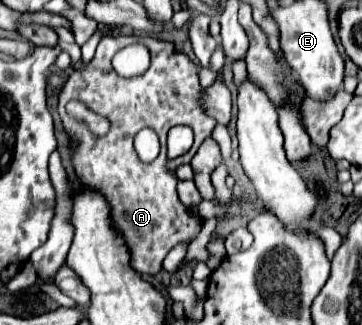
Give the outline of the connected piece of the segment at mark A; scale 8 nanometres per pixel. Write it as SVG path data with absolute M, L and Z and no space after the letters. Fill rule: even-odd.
M117 34L101 38L93 60L85 66L85 70L73 72L59 92L59 116L69 136L69 142L73 144L71 148L73 172L77 174L77 180L83 186L105 196L111 210L111 218L115 218L113 226L123 234L123 240L129 242L127 248L131 254L131 266L141 274L151 274L151 276L157 274L161 270L161 262L167 256L167 252L177 242L191 242L201 228L201 220L189 216L187 208L181 204L177 196L177 176L175 176L175 168L179 164L190 163L197 148L205 138L211 136L217 124L201 108L199 98L203 98L203 86L199 84L197 72L199 66L193 64L185 52L175 50L173 42L159 40L147 34ZM135 42L141 42L149 48L151 66L141 76L119 78L113 72L111 58L121 48ZM69 100L79 100L89 110L105 116L111 124L109 132L97 138L87 130L85 124L69 118L65 112ZM175 124L193 128L195 142L189 152L181 154L175 160L167 160L165 154L167 132ZM145 126L153 128L161 142L159 156L149 164L141 162L133 148L135 134Z

